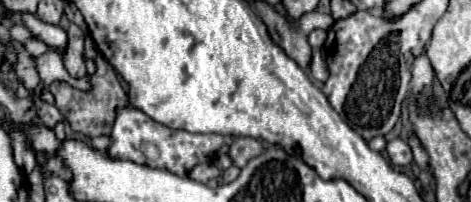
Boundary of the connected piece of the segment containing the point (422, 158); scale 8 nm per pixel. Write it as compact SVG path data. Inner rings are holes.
M410 136L408 144L412 146L412 152L414 152L414 162L416 162L422 170L428 170L428 154L426 154L426 152L424 152L424 148L420 146L418 138L416 138L416 136Z

